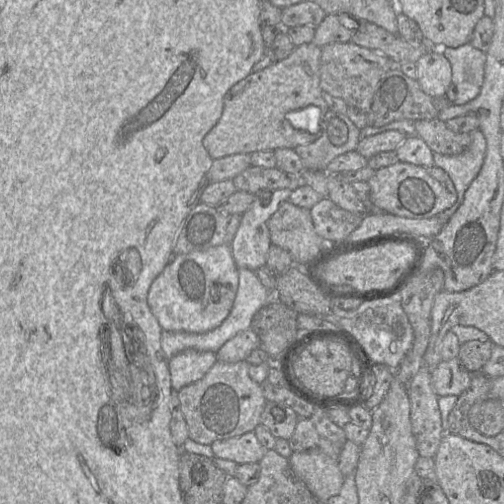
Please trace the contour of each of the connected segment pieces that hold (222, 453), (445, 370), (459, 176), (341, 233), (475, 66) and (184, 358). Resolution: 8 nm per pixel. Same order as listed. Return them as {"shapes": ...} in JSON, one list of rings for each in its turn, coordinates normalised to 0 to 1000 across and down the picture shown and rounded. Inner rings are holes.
{"shapes":[[[[504,855],[429,873],[417,885],[427,907],[458,913],[470,921],[512,919],[530,897]]],[[[911,710],[877,714],[855,736],[855,762],[869,788],[917,782],[933,764],[935,738],[913,718]]],[[[952,256],[933,262],[935,284],[925,300],[911,308],[877,308],[859,302],[861,327],[879,335],[897,357],[907,397],[883,419],[863,427],[889,438],[919,399],[921,385],[935,361],[948,347],[964,308],[964,276]]],[[[651,391],[627,403],[615,415],[615,425],[625,460],[649,484],[692,476],[688,470],[716,444],[722,431],[671,411]]],[[[931,83],[907,95],[873,95],[879,109],[891,119],[897,141],[897,165],[905,171],[907,194],[901,208],[921,208],[948,190],[960,163],[964,105],[940,95]]],[[[369,692],[333,714],[339,768],[355,776],[361,768],[399,752],[431,716],[429,700]]]]}

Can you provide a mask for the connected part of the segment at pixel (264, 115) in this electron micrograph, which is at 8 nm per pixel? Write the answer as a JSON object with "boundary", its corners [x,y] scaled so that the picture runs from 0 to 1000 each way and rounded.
{"boundary":[[[619,83],[585,91],[571,113],[500,143],[460,171],[446,190],[435,240],[403,276],[403,288],[417,312],[427,317],[462,306],[546,300],[558,294],[585,296],[625,280],[637,260],[639,234],[653,216],[635,171],[637,99]]]}

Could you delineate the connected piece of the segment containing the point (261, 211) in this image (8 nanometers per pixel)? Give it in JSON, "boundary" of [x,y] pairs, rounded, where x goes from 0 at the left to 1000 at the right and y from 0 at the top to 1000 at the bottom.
{"boundary":[[[581,353],[581,365],[575,371],[550,375],[532,383],[514,383],[516,387],[544,387],[546,399],[534,407],[532,399],[514,401],[514,387],[494,409],[494,413],[478,427],[474,450],[464,472],[454,484],[460,498],[460,508],[472,532],[486,532],[498,538],[508,538],[512,532],[528,526],[532,498],[540,486],[530,440],[536,431],[552,417],[558,403],[571,399],[579,379],[593,367],[593,355]]]}

